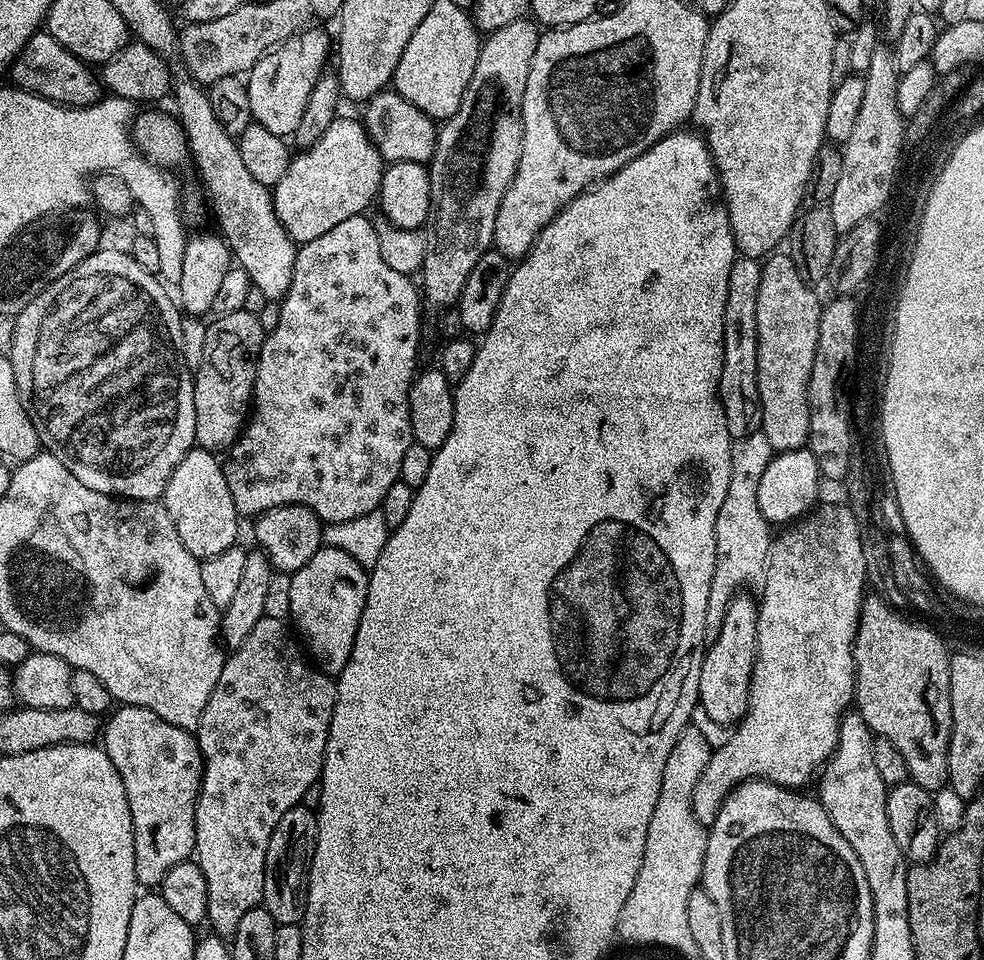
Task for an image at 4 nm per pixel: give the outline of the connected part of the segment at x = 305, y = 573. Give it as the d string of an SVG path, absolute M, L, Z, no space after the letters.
M322 546L298 571L291 573L290 620L315 667L325 674L338 674L354 650L354 638L368 597L369 573L343 548Z

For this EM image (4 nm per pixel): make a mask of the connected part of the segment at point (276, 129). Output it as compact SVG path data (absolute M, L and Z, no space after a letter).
M309 26L296 33L278 48L267 52L247 73L248 97L252 119L266 126L273 134L288 138L298 130L306 102L310 102L310 92L325 75L324 63L328 60L328 36L320 26Z

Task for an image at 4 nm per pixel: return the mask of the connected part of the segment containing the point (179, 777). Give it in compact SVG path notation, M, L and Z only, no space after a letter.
M125 704L107 717L102 728L102 747L110 762L114 762L114 770L118 770L126 790L134 830L137 881L141 885L159 886L171 868L189 859L196 851L196 799L200 797L200 783L204 780L204 755L200 753L200 741L185 728L170 726L170 722L158 718L154 710Z

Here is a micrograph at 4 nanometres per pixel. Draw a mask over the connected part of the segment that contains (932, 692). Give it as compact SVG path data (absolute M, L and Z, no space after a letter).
M869 595L864 604L860 607L860 625L856 627L856 642L852 645L854 662L856 663L856 694L854 697L855 711L860 713L860 717L868 723L870 729L876 736L885 736L894 746L898 746L898 751L902 758L906 758L908 775L911 783L922 786L933 794L940 791L948 783L948 743L952 737L952 707L950 706L950 670L948 662L950 651L946 645L945 637L935 632L932 628L927 628L924 624L911 624L904 616L899 616L888 604L883 604L878 597Z

